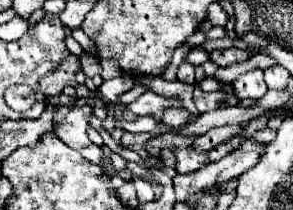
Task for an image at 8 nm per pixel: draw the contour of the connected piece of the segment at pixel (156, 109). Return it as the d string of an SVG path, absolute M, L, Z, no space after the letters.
M146 91L136 101L126 105L126 109L132 111L134 115L150 115L156 119L162 117L162 109L166 107L182 107L182 103L178 99L164 99L152 91Z

